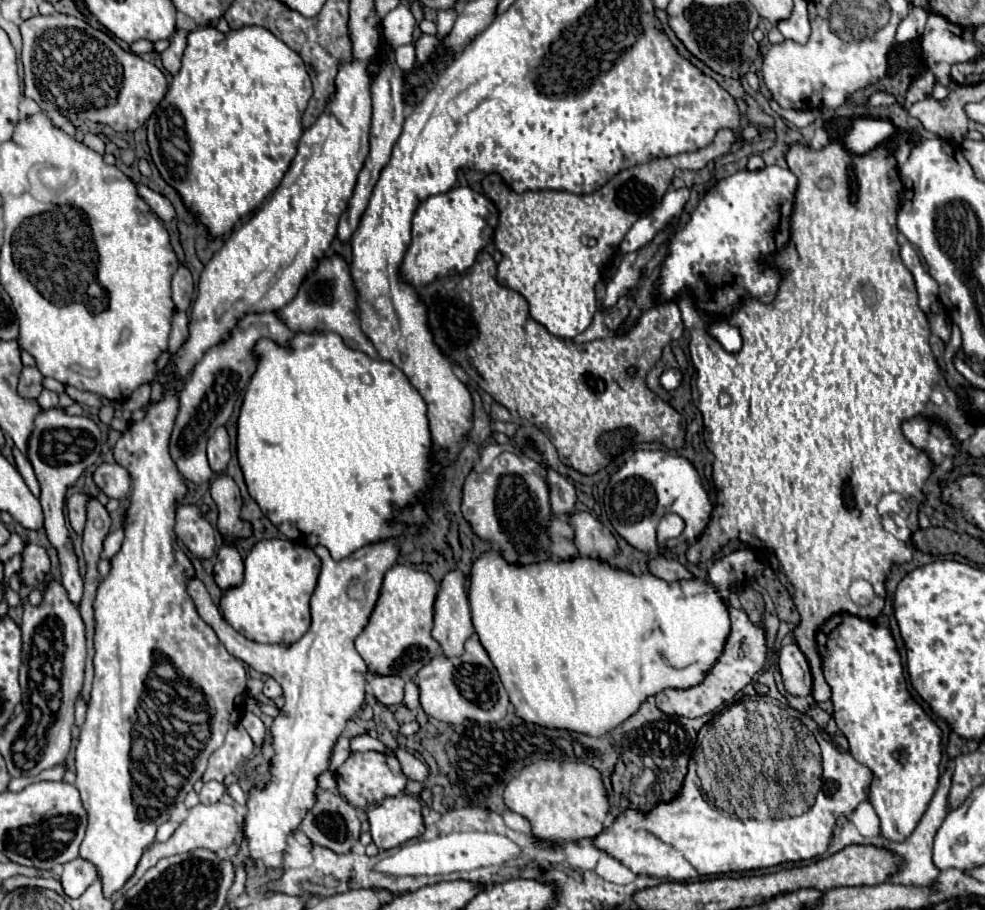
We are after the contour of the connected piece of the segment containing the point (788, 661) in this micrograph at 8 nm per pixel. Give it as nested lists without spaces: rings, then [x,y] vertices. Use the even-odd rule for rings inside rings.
[[[784,645],[779,653],[778,667],[785,690],[792,695],[809,695],[812,676],[804,653],[798,645]]]

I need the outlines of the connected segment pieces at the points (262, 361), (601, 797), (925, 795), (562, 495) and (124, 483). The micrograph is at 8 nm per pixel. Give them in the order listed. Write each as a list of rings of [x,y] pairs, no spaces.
[[[320,331],[320,335],[314,333],[296,333],[294,339],[288,341],[288,349],[274,343],[272,339],[260,339],[254,347],[256,355],[256,371],[252,373],[252,379],[248,383],[240,415],[238,415],[238,441],[236,441],[236,455],[240,469],[244,473],[244,481],[248,487],[250,497],[258,503],[262,513],[272,521],[272,525],[284,533],[292,541],[300,541],[308,547],[324,545],[330,555],[338,561],[348,557],[352,551],[380,541],[388,537],[405,538],[408,534],[408,527],[401,523],[392,521],[392,517],[398,516],[398,511],[412,503],[419,503],[424,500],[424,487],[430,485],[430,429],[426,419],[426,403],[420,397],[420,393],[410,385],[408,377],[390,361],[374,361],[362,351],[354,351],[344,345],[340,335],[330,331]]]
[[[540,759],[522,767],[506,785],[504,803],[532,823],[534,837],[550,843],[596,837],[604,829],[604,819],[610,809],[608,795],[604,795],[604,783],[600,783],[600,771],[586,763],[556,759]]]
[[[836,613],[816,631],[816,647],[832,689],[832,717],[850,743],[850,755],[874,773],[868,801],[880,817],[882,835],[904,841],[934,797],[940,779],[942,729],[906,689],[902,659],[888,627],[850,613]]]
[[[546,465],[546,479],[548,479],[548,489],[550,489],[550,503],[552,503],[552,513],[558,517],[566,517],[568,513],[574,511],[576,507],[576,491],[574,485],[556,473],[550,465]]]
[[[102,463],[94,471],[94,483],[114,499],[124,499],[130,493],[130,475],[118,463]]]

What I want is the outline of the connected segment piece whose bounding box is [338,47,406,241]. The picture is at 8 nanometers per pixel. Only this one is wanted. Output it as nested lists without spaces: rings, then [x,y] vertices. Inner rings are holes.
[[[384,47],[384,57],[386,57],[386,65],[382,65],[380,73],[376,75],[376,79],[372,81],[372,125],[370,125],[370,153],[364,161],[364,167],[358,175],[358,183],[356,183],[356,189],[354,189],[354,195],[348,203],[348,209],[342,213],[340,217],[340,223],[338,223],[338,237],[340,241],[350,241],[352,233],[356,231],[358,223],[360,223],[360,217],[370,201],[370,195],[372,195],[372,189],[380,177],[380,171],[382,167],[388,163],[390,159],[390,153],[392,153],[392,145],[396,143],[396,139],[400,137],[402,133],[402,123],[404,123],[404,113],[406,113],[406,107],[404,107],[404,95],[402,95],[402,71],[398,69],[396,61],[394,61],[394,49],[390,47]]]

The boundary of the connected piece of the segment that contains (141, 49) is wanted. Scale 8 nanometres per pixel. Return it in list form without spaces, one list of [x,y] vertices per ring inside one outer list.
[[[141,39],[131,44],[130,50],[137,55],[144,56],[154,52],[154,44],[148,40]]]

